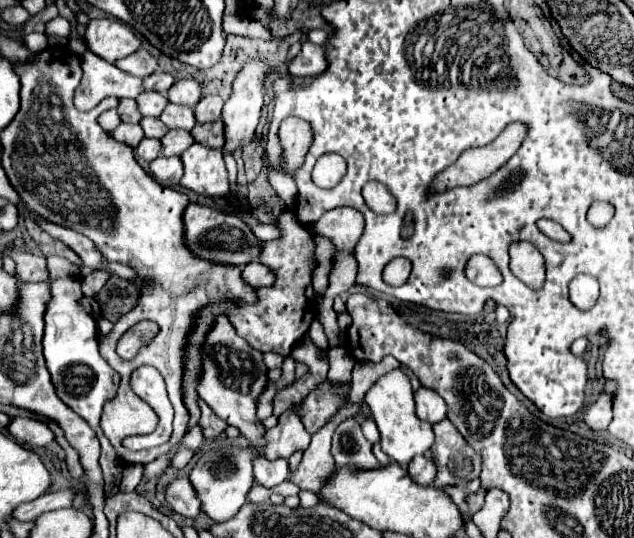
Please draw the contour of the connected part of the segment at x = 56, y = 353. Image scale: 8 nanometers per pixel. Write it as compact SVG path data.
M59 277L59 279L51 279L49 285L51 285L53 299L49 301L45 311L45 333L42 339L45 365L47 365L47 371L51 373L51 383L55 387L57 397L95 429L101 441L99 465L105 477L105 493L115 495L119 493L123 465L119 465L121 463L119 455L115 453L109 439L103 435L99 427L99 419L103 413L103 405L117 395L117 387L119 387L117 373L99 355L97 323L89 313L85 313L83 305L79 303L79 299L85 297L81 291L81 277Z

